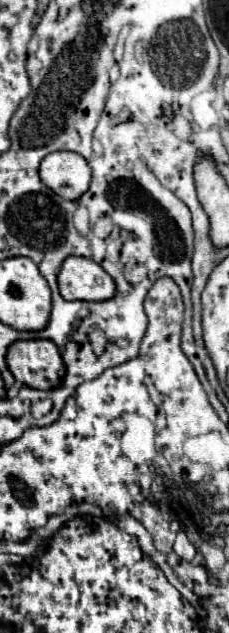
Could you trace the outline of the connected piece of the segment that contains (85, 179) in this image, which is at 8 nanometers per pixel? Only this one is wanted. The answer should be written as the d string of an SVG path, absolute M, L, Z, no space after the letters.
M53 152L45 156L39 176L47 188L65 200L81 198L91 184L91 168L77 152Z

